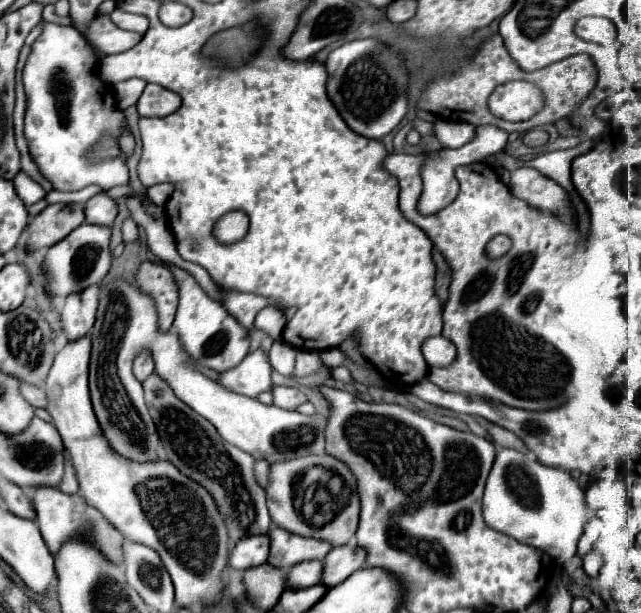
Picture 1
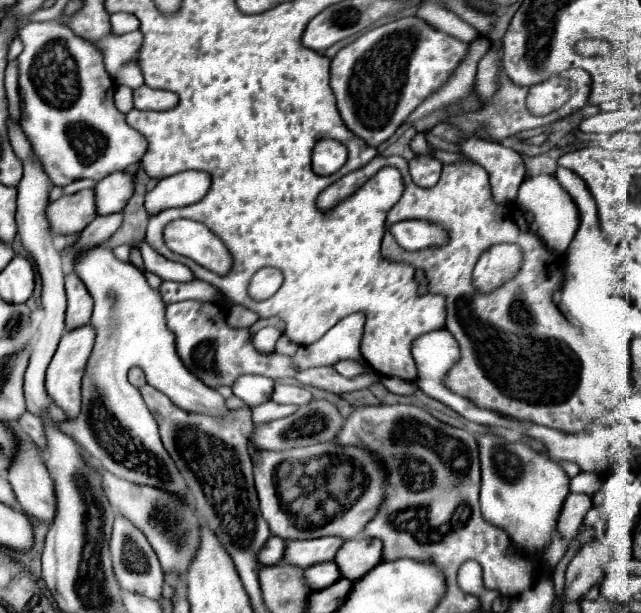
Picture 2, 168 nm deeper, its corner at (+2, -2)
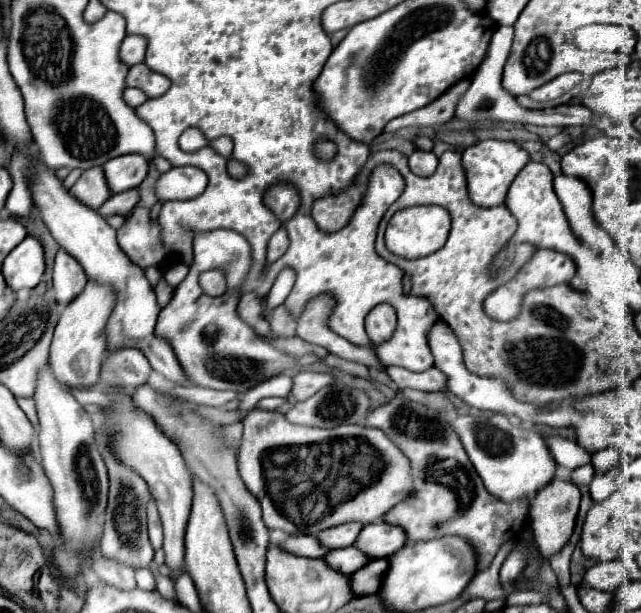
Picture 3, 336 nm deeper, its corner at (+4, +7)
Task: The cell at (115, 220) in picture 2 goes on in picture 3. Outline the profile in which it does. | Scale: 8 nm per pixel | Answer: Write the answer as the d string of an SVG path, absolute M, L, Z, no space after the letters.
M130 189L130 191L118 193L118 195L110 195L110 199L98 209L98 213L102 217L110 217L110 215L128 217L136 203L138 203L138 189Z

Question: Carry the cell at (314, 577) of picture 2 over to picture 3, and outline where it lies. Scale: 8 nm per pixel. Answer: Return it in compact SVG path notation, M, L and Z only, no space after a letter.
M344 547L344 549L334 549L330 555L322 557L324 561L330 561L336 571L346 571L346 575L358 571L364 563L368 563L368 557L360 553L356 547Z

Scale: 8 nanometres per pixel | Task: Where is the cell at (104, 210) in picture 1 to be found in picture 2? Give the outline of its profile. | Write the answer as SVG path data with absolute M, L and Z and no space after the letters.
M114 172L96 184L96 208L100 216L122 212L134 194L134 174Z

